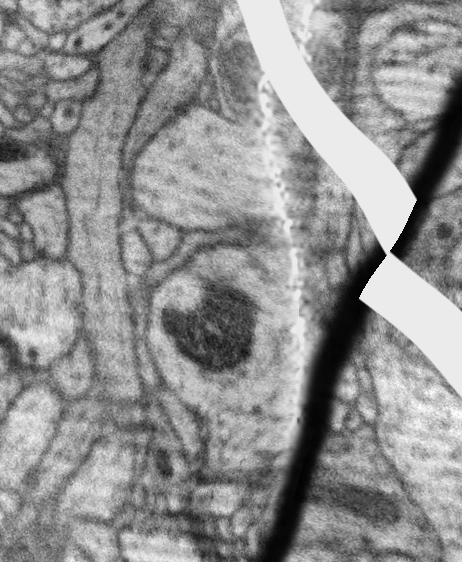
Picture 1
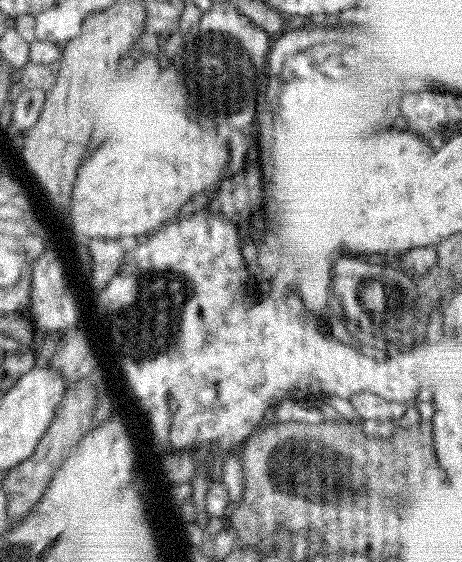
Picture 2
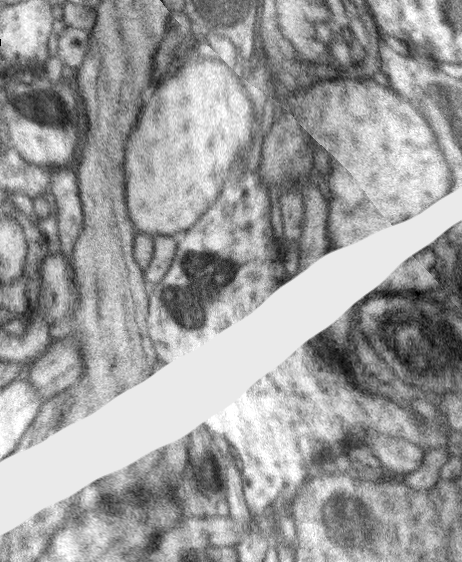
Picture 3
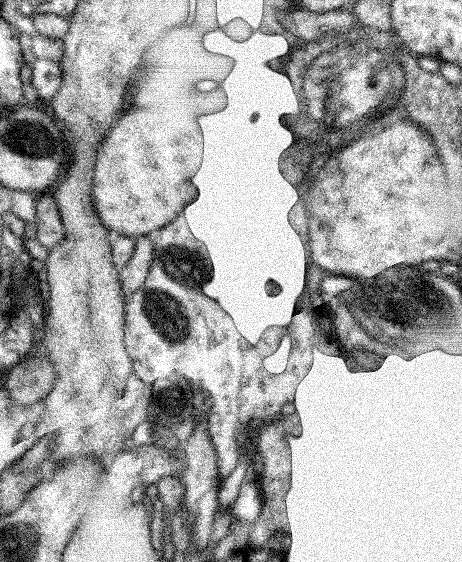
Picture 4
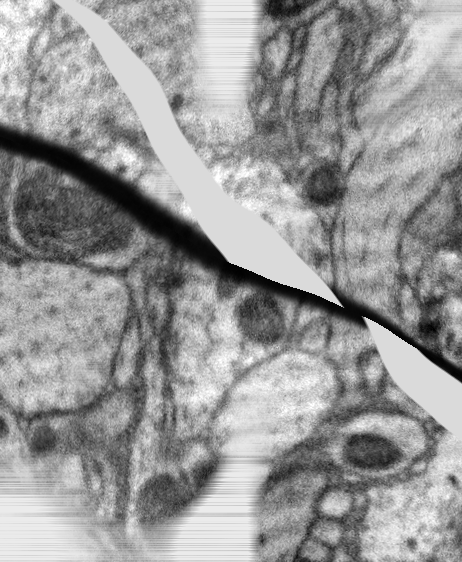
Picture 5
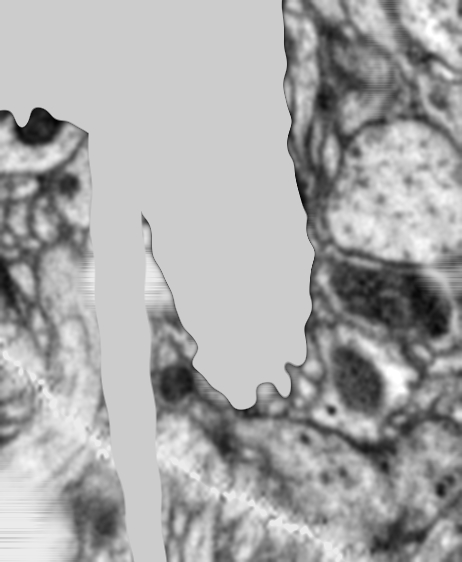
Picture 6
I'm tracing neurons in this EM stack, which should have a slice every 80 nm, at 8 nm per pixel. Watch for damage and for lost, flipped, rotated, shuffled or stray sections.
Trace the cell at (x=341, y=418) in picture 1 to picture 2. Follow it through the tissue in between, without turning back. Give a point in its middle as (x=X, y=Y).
(x=371, y=407)

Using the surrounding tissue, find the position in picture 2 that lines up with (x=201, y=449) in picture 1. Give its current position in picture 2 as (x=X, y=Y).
(x=171, y=418)

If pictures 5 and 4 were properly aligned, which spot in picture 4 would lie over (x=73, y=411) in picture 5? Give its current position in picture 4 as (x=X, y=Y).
(x=346, y=145)

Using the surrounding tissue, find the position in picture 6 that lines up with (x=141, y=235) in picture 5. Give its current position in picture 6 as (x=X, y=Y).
(x=332, y=281)

